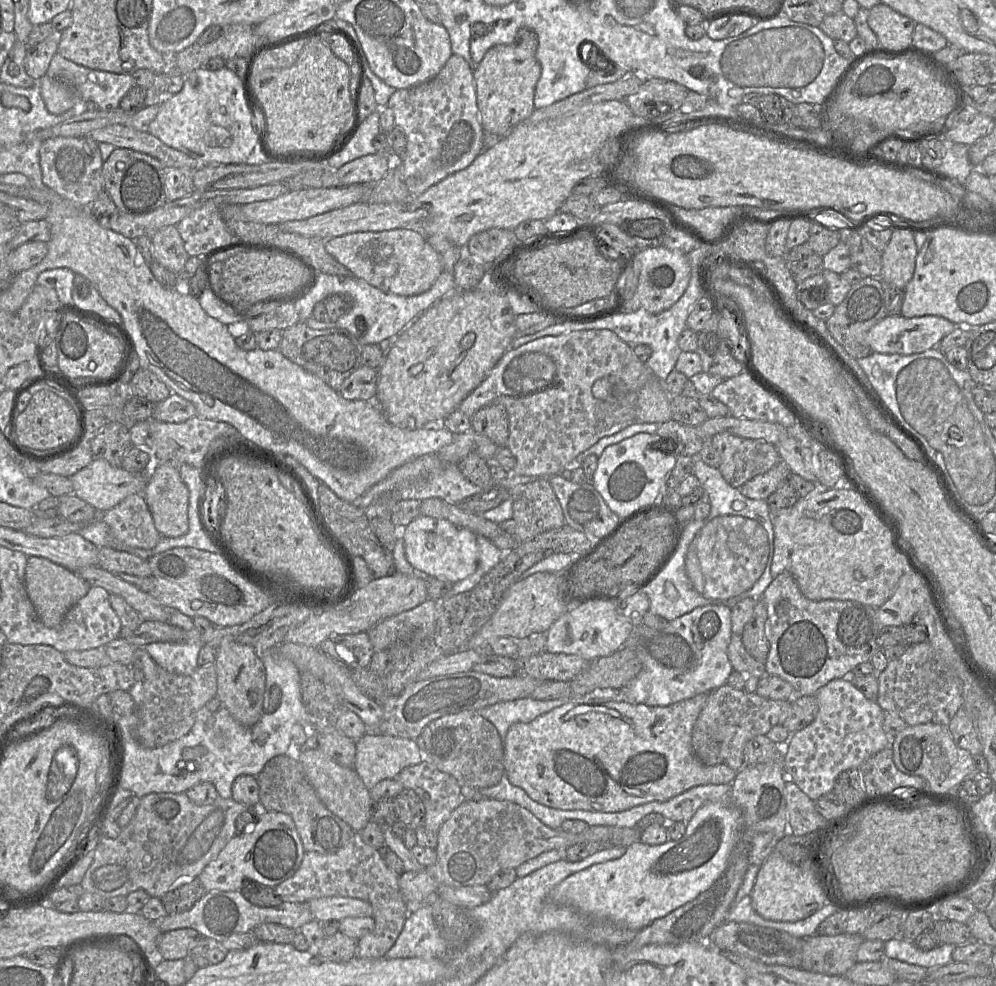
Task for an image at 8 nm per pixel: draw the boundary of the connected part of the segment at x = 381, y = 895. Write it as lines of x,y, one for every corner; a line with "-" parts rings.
359,832
332,854
305,851
303,860
295,874
274,887
282,901
308,903
321,897
351,897
370,903
374,929
357,940
356,957
365,959
382,958
394,945
401,933
409,913
399,887
399,875
390,870
379,850
366,844

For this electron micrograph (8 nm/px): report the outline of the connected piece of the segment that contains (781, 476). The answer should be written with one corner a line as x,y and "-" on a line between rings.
780,460
766,473
760,474
747,481
739,490
743,496
753,500
767,500
779,485
787,480
791,471
787,464

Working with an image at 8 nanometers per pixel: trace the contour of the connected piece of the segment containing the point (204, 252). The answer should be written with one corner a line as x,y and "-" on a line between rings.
207,200
176,225
190,257
211,257
238,244
237,236
220,216
219,206

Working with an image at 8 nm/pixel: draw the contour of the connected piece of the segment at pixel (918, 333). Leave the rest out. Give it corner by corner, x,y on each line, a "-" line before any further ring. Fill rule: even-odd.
887,315
869,330
867,334
867,342
873,352
910,355
937,347
940,341
956,327
970,330
971,327
978,326
971,326
968,323
955,324
948,319
936,315
924,315
912,318
905,318
901,315

